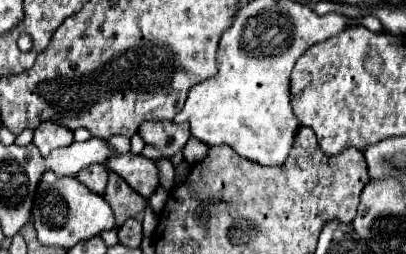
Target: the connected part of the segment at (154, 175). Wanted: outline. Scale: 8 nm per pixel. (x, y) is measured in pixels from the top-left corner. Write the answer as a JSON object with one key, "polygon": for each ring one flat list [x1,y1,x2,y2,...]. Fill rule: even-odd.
{"polygon":[[114,152,106,164,104,164,110,172,116,172,118,176,122,176,140,196,150,198,150,194,158,188,158,168,154,164,154,160,144,158,140,154,118,154]]}

